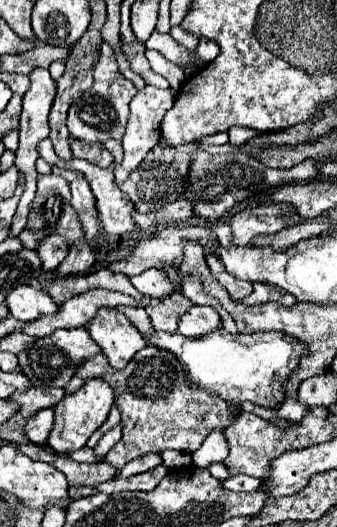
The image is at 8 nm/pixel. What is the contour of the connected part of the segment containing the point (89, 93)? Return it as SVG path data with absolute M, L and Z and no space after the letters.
M103 44L99 48L99 62L93 68L91 90L85 90L69 108L69 120L67 120L69 134L85 142L103 142L109 138L121 140L129 118L129 102L133 100L135 94L137 88L119 74L113 50L107 44Z

